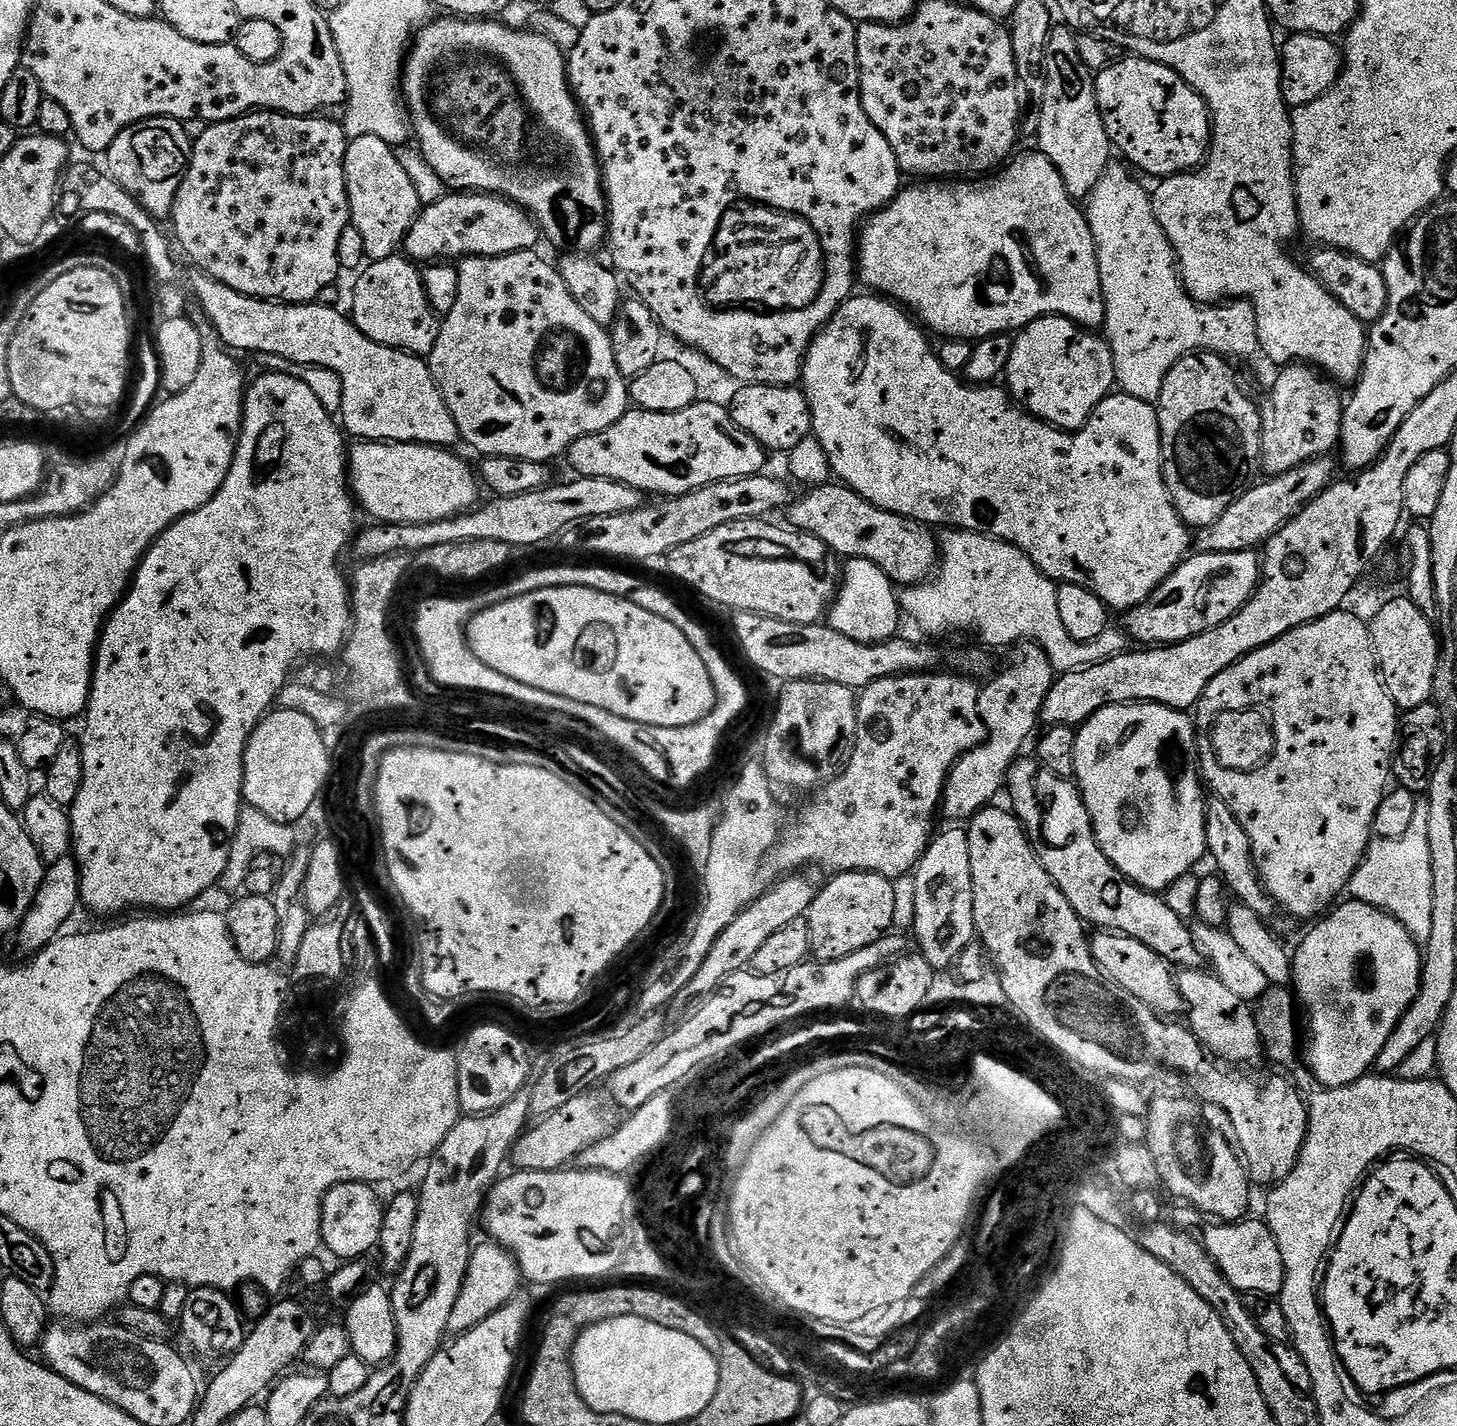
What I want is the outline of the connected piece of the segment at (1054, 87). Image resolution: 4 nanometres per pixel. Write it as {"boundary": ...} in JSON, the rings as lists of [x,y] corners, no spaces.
{"boundary":[[[1057,27],[1048,40],[1044,74],[1046,77],[1044,98],[1038,105],[1040,111],[1038,148],[1060,171],[1062,182],[1073,200],[1084,202],[1104,177],[1104,172],[1113,159],[1114,149],[1100,117],[1094,73],[1088,69],[1086,62],[1082,62],[1082,54],[1078,54],[1076,36],[1067,27]]]}

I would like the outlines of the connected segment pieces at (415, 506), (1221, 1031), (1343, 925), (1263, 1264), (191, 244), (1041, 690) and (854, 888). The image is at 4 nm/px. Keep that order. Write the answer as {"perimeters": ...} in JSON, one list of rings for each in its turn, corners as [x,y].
{"perimeters":[[[[356,442],[351,445],[348,454],[348,482],[352,489],[352,495],[359,507],[368,516],[373,516],[373,521],[381,524],[429,524],[432,521],[442,522],[443,520],[451,520],[454,516],[461,516],[464,512],[470,512],[477,507],[478,501],[481,499],[481,485],[478,483],[477,473],[464,460],[459,460],[455,456],[455,451],[447,448],[435,448],[429,444],[393,444],[391,442]]],[[[1200,968],[1183,969],[1176,976],[1176,986],[1186,1005],[1187,1027],[1192,1029],[1196,1041],[1205,1052],[1217,1061],[1229,1060],[1232,1063],[1229,1065],[1232,1066],[1240,1066],[1236,1064],[1243,1060],[1261,1059],[1262,1045],[1256,1025],[1256,1013],[1249,1001],[1238,998],[1215,974]]],[[[1349,899],[1347,903],[1341,903],[1339,906],[1333,907],[1323,919],[1313,923],[1309,927],[1313,928],[1305,934],[1304,941],[1297,946],[1296,952],[1294,948],[1294,955],[1292,956],[1291,987],[1298,993],[1299,1003],[1301,1000],[1308,1007],[1308,1068],[1312,1071],[1313,1078],[1320,1083],[1317,1085],[1321,1089],[1350,1086],[1373,1071],[1378,1054],[1382,1054],[1382,1046],[1386,1046],[1386,1041],[1389,1040],[1390,1034],[1394,1034],[1394,1026],[1398,1026],[1402,1014],[1406,1014],[1406,1010],[1412,1005],[1420,989],[1422,948],[1417,941],[1412,939],[1412,936],[1406,930],[1406,926],[1402,926],[1402,922],[1395,920],[1388,912],[1383,912],[1380,908],[1364,904],[1360,900]]],[[[1252,1219],[1208,1222],[1200,1234],[1200,1241],[1237,1292],[1260,1294],[1262,1298],[1276,1298],[1285,1284],[1285,1263],[1282,1262],[1281,1250],[1267,1221]]],[[[257,110],[247,112],[233,120],[218,120],[209,123],[206,134],[194,141],[192,161],[188,163],[188,173],[182,178],[182,186],[178,186],[178,194],[174,198],[174,206],[170,223],[176,231],[175,243],[197,264],[203,275],[214,278],[230,290],[238,290],[238,294],[252,296],[256,300],[271,300],[281,304],[311,304],[316,296],[326,287],[337,283],[336,275],[342,269],[338,262],[338,238],[342,238],[342,230],[350,227],[352,215],[348,205],[346,190],[346,150],[350,137],[344,132],[344,125],[339,119],[323,120],[320,114],[311,116],[288,116],[285,112]]],[[[1031,642],[1015,645],[1012,654],[1012,661],[1000,673],[997,671],[987,681],[988,685],[980,688],[980,717],[988,731],[986,743],[960,757],[948,772],[948,781],[944,784],[942,812],[952,819],[949,821],[967,822],[975,812],[981,812],[995,801],[992,799],[1005,787],[1008,769],[1023,753],[1020,751],[1031,738],[1036,720],[1038,724],[1041,719],[1044,699],[1052,689],[1054,679],[1052,663],[1048,661],[1047,654]]],[[[841,872],[816,893],[806,919],[810,932],[811,955],[818,960],[841,960],[854,950],[868,948],[892,928],[894,886],[877,872]]]]}

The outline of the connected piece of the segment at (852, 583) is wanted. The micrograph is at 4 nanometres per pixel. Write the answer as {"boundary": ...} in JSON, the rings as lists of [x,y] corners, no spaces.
{"boundary":[[[849,559],[842,568],[842,579],[827,613],[826,623],[829,628],[854,638],[859,644],[881,644],[893,639],[900,628],[902,613],[898,599],[897,585],[874,562]]]}

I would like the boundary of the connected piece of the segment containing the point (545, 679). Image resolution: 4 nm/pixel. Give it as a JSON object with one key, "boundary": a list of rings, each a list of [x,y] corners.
{"boundary":[[[562,586],[561,588],[534,590],[509,600],[492,602],[489,608],[484,608],[479,612],[480,609],[466,624],[466,643],[472,653],[482,662],[486,662],[486,666],[490,666],[490,670],[498,670],[498,674],[502,674],[506,678],[514,678],[514,682],[522,682],[534,690],[542,690],[567,700],[582,702],[586,706],[598,706],[598,710],[609,711],[610,714],[616,714],[619,718],[642,723],[650,728],[684,728],[697,724],[717,705],[716,691],[712,685],[710,674],[706,670],[702,658],[698,658],[698,650],[694,650],[694,646],[690,646],[686,634],[682,634],[682,630],[678,630],[678,626],[666,622],[666,618],[658,618],[658,614],[650,614],[649,610],[642,610],[642,606],[638,606],[631,598],[602,594],[598,590],[590,590],[582,586]]]}

